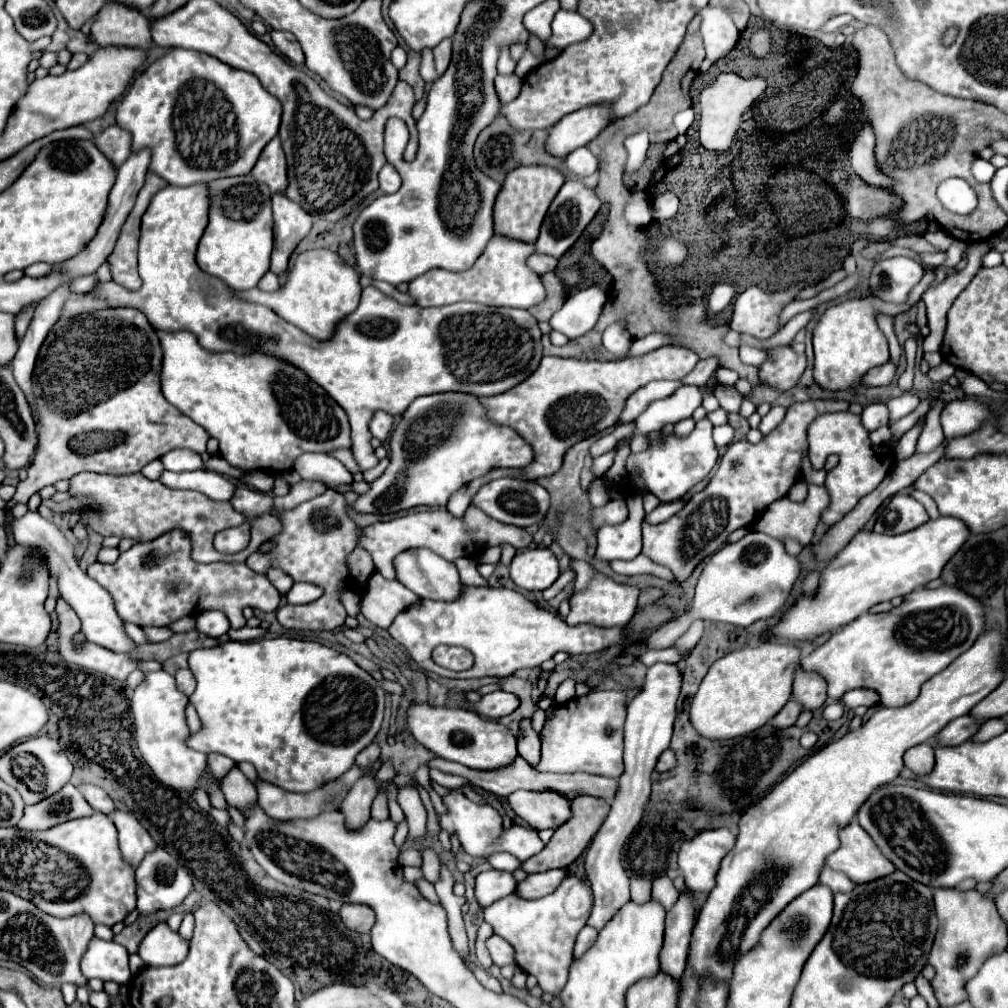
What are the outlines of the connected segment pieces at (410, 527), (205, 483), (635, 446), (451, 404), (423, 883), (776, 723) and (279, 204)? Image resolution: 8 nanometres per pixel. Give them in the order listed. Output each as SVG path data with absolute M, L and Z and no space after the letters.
M470 506L464 518L454 518L448 510L432 510L432 512L414 512L406 516L398 516L390 522L376 522L374 526L366 526L360 532L358 546L370 552L374 566L386 580L396 580L394 572L394 558L410 548L430 548L438 556L446 558L448 562L456 558L472 558L478 556L488 546L498 546L502 542L512 544L514 548L526 548L532 542L532 536L526 534L522 528L502 524L490 516L486 516L476 506Z
M192 470L192 472L164 472L160 482L170 488L188 488L210 496L212 500L230 500L234 492L234 484L218 472Z
M634 434L630 438L630 448L632 448L632 452L648 450L650 448L650 436L648 434Z
M446 392L446 394L430 394L416 398L410 408L402 414L396 430L390 438L390 466L384 470L380 478L370 482L368 492L358 496L354 502L354 510L362 514L392 514L400 510L408 510L414 506L446 506L450 496L472 482L488 474L494 468L520 468L532 462L532 448L506 426L496 426L486 418L484 406L476 396Z
M423 878L415 881L414 884L424 898L430 900L431 902L440 904L433 884L429 883Z
M788 700L786 706L770 720L770 726L774 726L774 728L788 728L788 726L792 726L796 722L798 714L800 714L800 706L794 700Z
M284 192L272 196L272 214L274 214L274 250L270 270L282 274L288 268L288 258L294 252L296 244L310 232L312 216L306 214L298 204L288 200Z

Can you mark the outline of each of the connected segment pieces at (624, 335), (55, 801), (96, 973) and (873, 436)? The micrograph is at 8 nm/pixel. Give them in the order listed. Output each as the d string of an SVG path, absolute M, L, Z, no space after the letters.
M616 322L610 328L606 328L602 344L604 344L604 348L608 352L612 352L616 356L616 360L622 360L622 358L626 358L626 354L630 350L632 336L628 334L628 330L624 328L622 322Z
M66 784L54 796L34 806L26 806L24 816L18 822L18 828L20 830L46 830L60 822L84 818L90 814L94 814L94 808L82 798L78 788L72 784Z
M92 938L82 958L82 972L86 978L100 978L104 982L112 980L118 984L128 984L130 982L128 952L116 942L104 942Z
M884 426L874 430L869 434L869 438L874 445L885 444L890 441L891 432L889 426Z

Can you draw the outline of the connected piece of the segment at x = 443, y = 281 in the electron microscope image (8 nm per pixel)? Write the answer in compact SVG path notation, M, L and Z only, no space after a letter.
M494 236L484 254L476 260L470 270L450 272L442 268L434 268L414 282L410 282L408 294L422 308L428 306L446 306L454 302L478 302L484 306L510 306L510 308L530 308L544 300L546 292L540 282L540 276L534 274L526 266L526 258L534 252L534 244L524 244L518 240L510 240L504 236Z

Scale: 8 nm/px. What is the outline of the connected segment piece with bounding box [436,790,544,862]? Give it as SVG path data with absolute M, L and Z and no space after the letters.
M448 790L446 796L442 796L442 804L446 806L446 814L436 814L438 824L442 830L446 830L450 836L456 834L462 848L474 856L474 858L488 858L498 852L508 852L516 856L520 862L528 860L530 856L538 854L544 848L544 842L538 838L536 830L524 828L520 824L512 824L508 830L502 826L500 814L492 806L480 806L468 800L460 790Z

